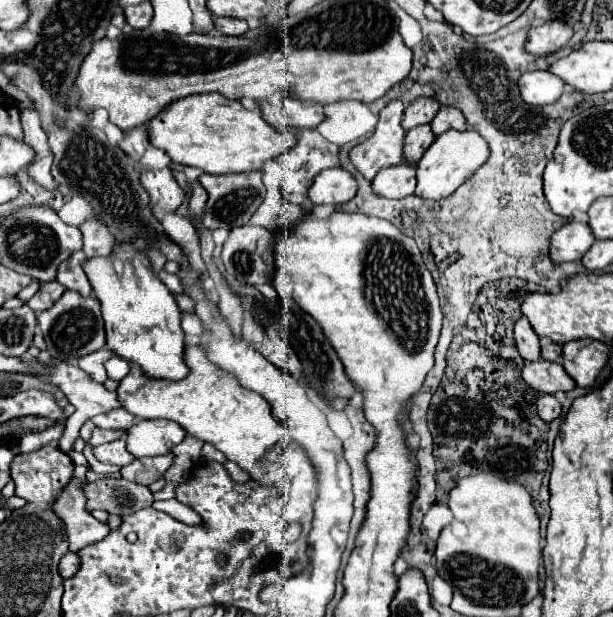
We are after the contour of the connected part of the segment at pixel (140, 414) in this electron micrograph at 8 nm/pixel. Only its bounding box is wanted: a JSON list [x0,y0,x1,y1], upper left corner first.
[116,344,288,486]

